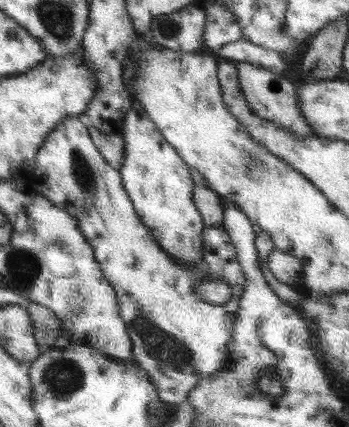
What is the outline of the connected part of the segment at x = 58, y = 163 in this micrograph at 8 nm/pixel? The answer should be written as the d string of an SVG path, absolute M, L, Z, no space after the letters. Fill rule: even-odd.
M82 116L66 117L66 119L62 119L62 121L60 121L60 123L58 123L58 125L56 125L56 127L49 133L49 136L42 142L38 154L36 154L34 173L42 178L42 180L38 180L38 184L42 186L41 195L46 197L50 202L54 202L58 208L61 208L72 215L72 217L78 221L78 228L84 233L84 237L86 237L88 243L92 246L96 261L100 263L102 274L106 277L106 280L108 280L110 285L112 285L112 288L116 293L120 317L122 317L122 320L126 323L127 334L133 345L132 355L137 358L140 368L147 373L149 380L156 386L156 390L158 390L157 396L162 402L174 405L178 405L188 400L189 395L191 394L190 392L194 390L194 387L202 380L209 378L209 376L217 374L219 370L225 366L225 361L227 360L228 342L233 334L232 325L234 325L234 317L238 310L240 297L242 297L242 293L244 292L244 283L246 283L246 276L244 276L244 272L242 272L242 268L240 268L240 262L238 262L238 256L236 256L236 248L234 248L232 241L228 238L221 226L207 227L203 230L203 238L206 245L204 246L204 250L202 250L204 251L202 264L198 264L198 266L182 266L180 262L174 262L172 258L168 258L168 254L166 254L164 250L160 250L160 246L158 246L158 242L154 240L152 232L142 224L140 216L136 214L136 210L133 207L130 197L128 196L126 189L123 187L120 171L116 170L106 162L106 159L102 157L102 154L100 154L100 151L92 142L92 138L89 136L89 128L86 127L86 122ZM204 278L220 278L220 280L224 280L226 284L230 284L230 290L232 290L230 300L224 304L215 305L200 299L200 297L196 295L196 291L194 291L194 286L196 286L198 282L202 282Z

